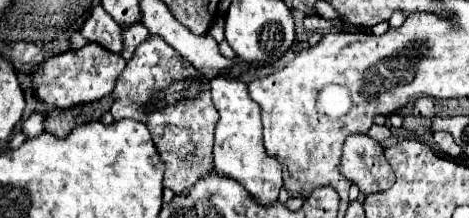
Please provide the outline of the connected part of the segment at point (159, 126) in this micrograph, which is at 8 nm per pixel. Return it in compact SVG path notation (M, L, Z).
M151 36L147 42L143 42L137 48L135 56L121 72L111 96L113 96L111 114L117 114L119 120L123 120L123 118L139 120L149 128L149 132L155 140L155 146L159 148L161 160L165 162L165 178L163 178L165 188L171 188L175 194L181 194L185 188L191 188L197 180L201 180L213 172L211 148L213 148L215 120L219 120L219 116L215 118L215 106L211 102L209 80L203 78L203 74L197 76L195 68L191 68L191 64L187 64L187 60L183 60L183 56L179 52L175 52L173 48L167 48L167 44L163 44L163 40L159 36Z

